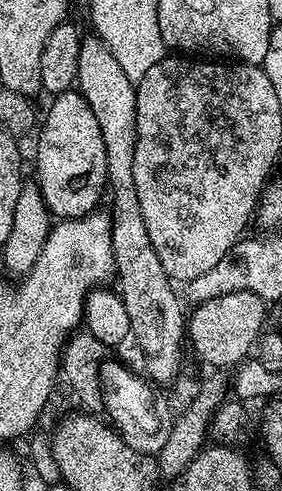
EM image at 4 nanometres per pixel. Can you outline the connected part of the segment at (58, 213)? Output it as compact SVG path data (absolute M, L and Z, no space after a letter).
M69 91L66 93L55 94L51 98L52 106L48 109L48 114L43 114L42 124L39 126L38 134L40 138L36 141L36 177L35 182L40 186L43 193L43 199L48 208L48 212L56 219L71 219L73 217L84 217L87 213L93 212L97 208L96 205L100 201L100 196L105 196L106 186L108 183L108 172L106 171L106 143L102 143L102 130L98 128L98 119L94 116L94 111L90 109L90 103L86 103L86 99L79 91Z

